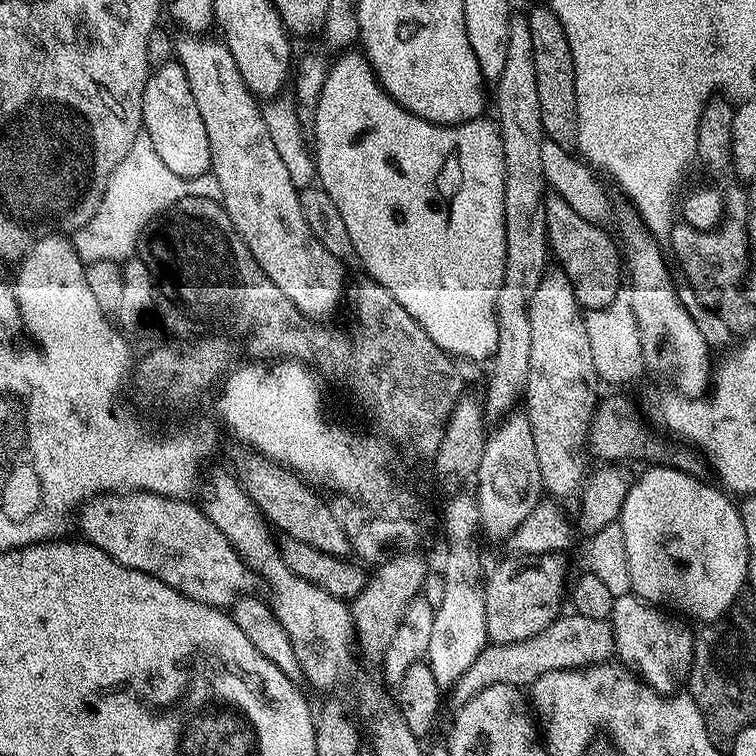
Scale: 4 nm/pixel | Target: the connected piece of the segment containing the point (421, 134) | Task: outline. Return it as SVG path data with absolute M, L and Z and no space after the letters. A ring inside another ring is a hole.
M348 50L343 54L335 57L336 62L331 63L327 69L325 85L322 86L321 98L318 99L317 116L315 122L314 138L316 138L316 146L314 144L314 157L316 164L316 175L318 177L319 187L326 190L326 194L330 194L330 198L334 198L334 206L338 206L338 211L342 214L342 219L346 222L346 231L350 233L350 242L355 259L360 259L364 263L364 268L373 276L376 284L386 286L386 290L390 290L390 294L394 294L394 298L398 298L399 304L410 313L410 318L414 318L418 322L418 326L422 326L422 330L426 330L426 334L430 334L430 338L444 352L453 358L464 360L484 360L492 358L498 346L498 326L496 325L496 303L498 302L499 288L502 286L503 271L506 270L506 226L504 225L504 164L503 164L503 142L500 140L500 129L495 123L488 118L471 120L465 124L432 124L429 120L418 118L414 114L410 114L402 106L398 106L398 102L394 102L384 93L384 87L378 83L376 76L372 73L372 67L368 65L368 60L364 56L363 51Z

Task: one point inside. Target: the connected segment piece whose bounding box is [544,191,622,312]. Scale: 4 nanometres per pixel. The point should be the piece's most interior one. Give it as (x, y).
(593, 262)

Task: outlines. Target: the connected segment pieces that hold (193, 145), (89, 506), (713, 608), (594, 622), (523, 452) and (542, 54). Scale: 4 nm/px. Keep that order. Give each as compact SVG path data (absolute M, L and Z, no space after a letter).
M179 62L163 64L149 75L146 90L142 94L143 131L148 133L158 158L178 178L198 178L209 175L212 166L210 142L206 138L206 126L202 126L202 114L198 114L198 102L190 90L186 70Z
M110 492L93 496L78 509L78 532L80 528L79 535L87 543L98 546L122 566L150 574L186 598L209 604L211 608L231 609L241 596L253 591L251 588L258 584L258 577L244 563L226 534L210 522L203 507L196 505L195 508L192 503L191 499L175 500L153 492Z
M660 466L645 467L648 469L633 479L618 521L626 538L626 562L630 562L632 592L649 604L677 613L685 612L680 614L693 616L699 622L718 620L737 603L736 595L745 591L748 579L748 543L740 509L733 497L715 483L707 484L700 480L704 478L681 468L656 467Z
M561 614L550 622L550 626L534 634L534 638L510 644L489 643L450 689L453 705L459 706L470 702L470 698L482 694L482 690L490 686L509 684L524 690L542 674L567 668L590 668L593 664L611 661L615 650L614 630L608 620Z
M513 410L495 425L484 441L482 462L474 477L474 495L481 512L480 529L492 540L507 541L522 522L538 506L544 492L542 474L538 470L538 454L534 450L534 434L528 413Z
M555 7L536 8L527 13L533 47L535 81L543 135L559 148L577 147L580 138L580 98L574 86L574 58L562 22L558 22Z

